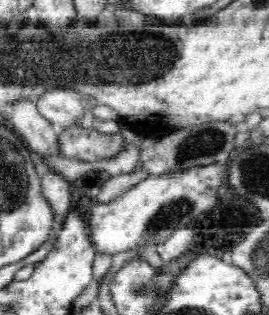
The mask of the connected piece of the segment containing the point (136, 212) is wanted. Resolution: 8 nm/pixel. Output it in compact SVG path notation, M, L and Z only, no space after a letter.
M226 165L194 166L176 170L162 176L150 175L124 194L106 204L95 202L88 212L89 240L95 252L120 254L126 250L138 250L142 246L155 247L172 236L174 230L183 229L199 214L215 208L220 201L217 195L222 180L226 179Z

